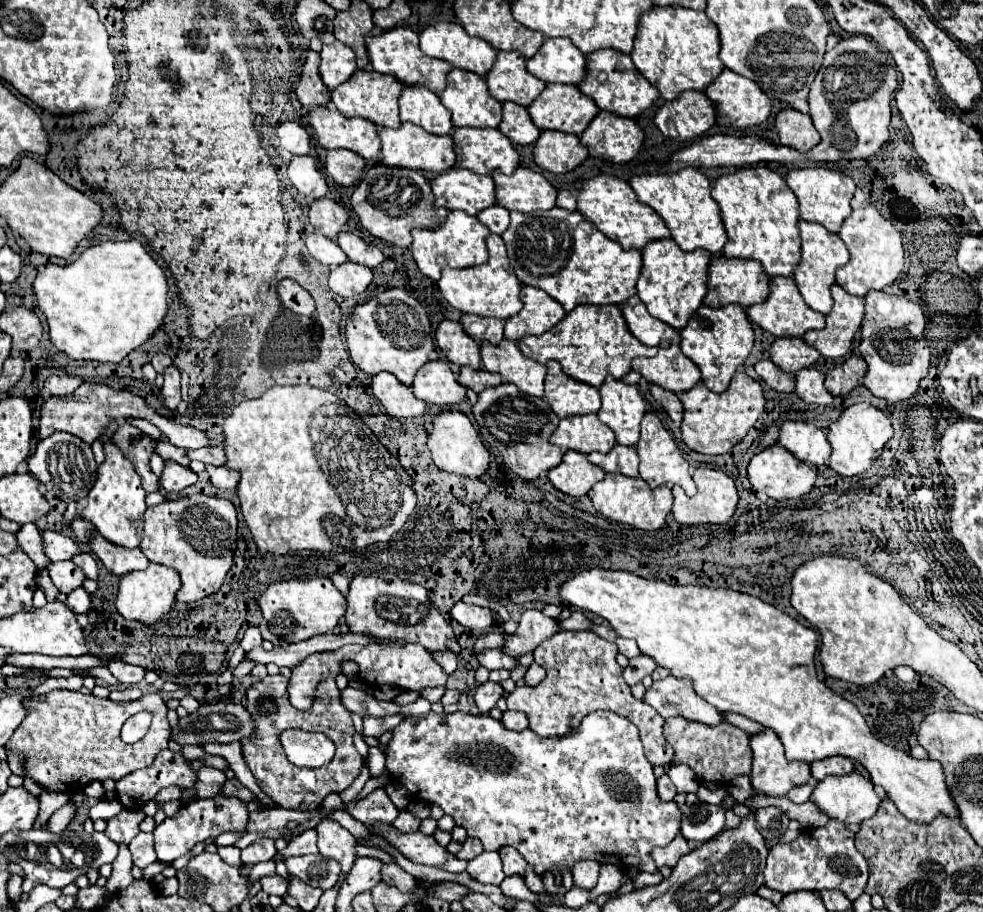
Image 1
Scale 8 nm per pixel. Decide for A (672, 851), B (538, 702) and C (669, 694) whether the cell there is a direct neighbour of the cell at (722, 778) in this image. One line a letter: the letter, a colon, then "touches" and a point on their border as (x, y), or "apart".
A: apart
B: touches (668, 742)
C: touches (695, 721)

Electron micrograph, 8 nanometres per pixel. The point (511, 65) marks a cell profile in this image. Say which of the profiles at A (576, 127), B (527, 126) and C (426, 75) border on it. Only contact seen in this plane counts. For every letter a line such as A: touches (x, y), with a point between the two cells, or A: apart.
A: touches (537, 95)
B: touches (516, 102)
C: apart

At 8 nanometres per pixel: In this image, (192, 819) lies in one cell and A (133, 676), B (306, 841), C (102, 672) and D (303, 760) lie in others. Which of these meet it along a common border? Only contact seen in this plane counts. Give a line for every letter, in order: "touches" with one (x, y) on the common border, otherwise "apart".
A: apart
B: apart
C: apart
D: apart

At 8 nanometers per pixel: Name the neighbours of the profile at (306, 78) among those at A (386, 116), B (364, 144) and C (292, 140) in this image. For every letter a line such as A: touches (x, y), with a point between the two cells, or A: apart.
A: touches (329, 97)
B: touches (318, 105)
C: apart

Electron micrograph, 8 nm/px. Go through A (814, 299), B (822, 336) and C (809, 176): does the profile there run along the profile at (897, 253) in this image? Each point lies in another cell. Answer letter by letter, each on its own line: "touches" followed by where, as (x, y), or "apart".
A: touches (849, 255)
B: touches (846, 290)
C: touches (843, 221)

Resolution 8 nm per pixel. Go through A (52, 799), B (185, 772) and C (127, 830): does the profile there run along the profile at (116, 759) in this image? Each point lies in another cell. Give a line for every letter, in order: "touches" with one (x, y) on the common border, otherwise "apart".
A: touches (57, 791)
B: touches (143, 767)
C: apart

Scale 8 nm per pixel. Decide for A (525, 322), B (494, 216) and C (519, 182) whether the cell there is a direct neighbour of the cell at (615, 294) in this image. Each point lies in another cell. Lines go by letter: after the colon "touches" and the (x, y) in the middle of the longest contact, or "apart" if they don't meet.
A: touches (547, 294)
B: touches (507, 225)
C: touches (533, 211)

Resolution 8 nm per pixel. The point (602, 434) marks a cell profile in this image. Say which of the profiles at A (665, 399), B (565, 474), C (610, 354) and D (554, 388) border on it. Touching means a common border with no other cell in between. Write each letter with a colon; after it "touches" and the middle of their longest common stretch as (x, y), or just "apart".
A: apart
B: touches (578, 451)
C: apart
D: touches (578, 415)

